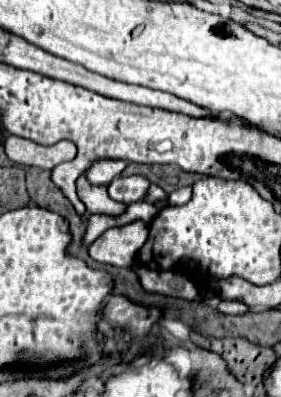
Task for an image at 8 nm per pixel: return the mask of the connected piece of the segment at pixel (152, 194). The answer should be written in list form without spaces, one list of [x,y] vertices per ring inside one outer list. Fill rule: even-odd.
[[[150,184],[150,187],[148,189],[148,194],[146,195],[146,198],[144,199],[144,202],[148,203],[155,203],[157,200],[167,200],[168,199],[168,194],[160,188],[156,184]]]

